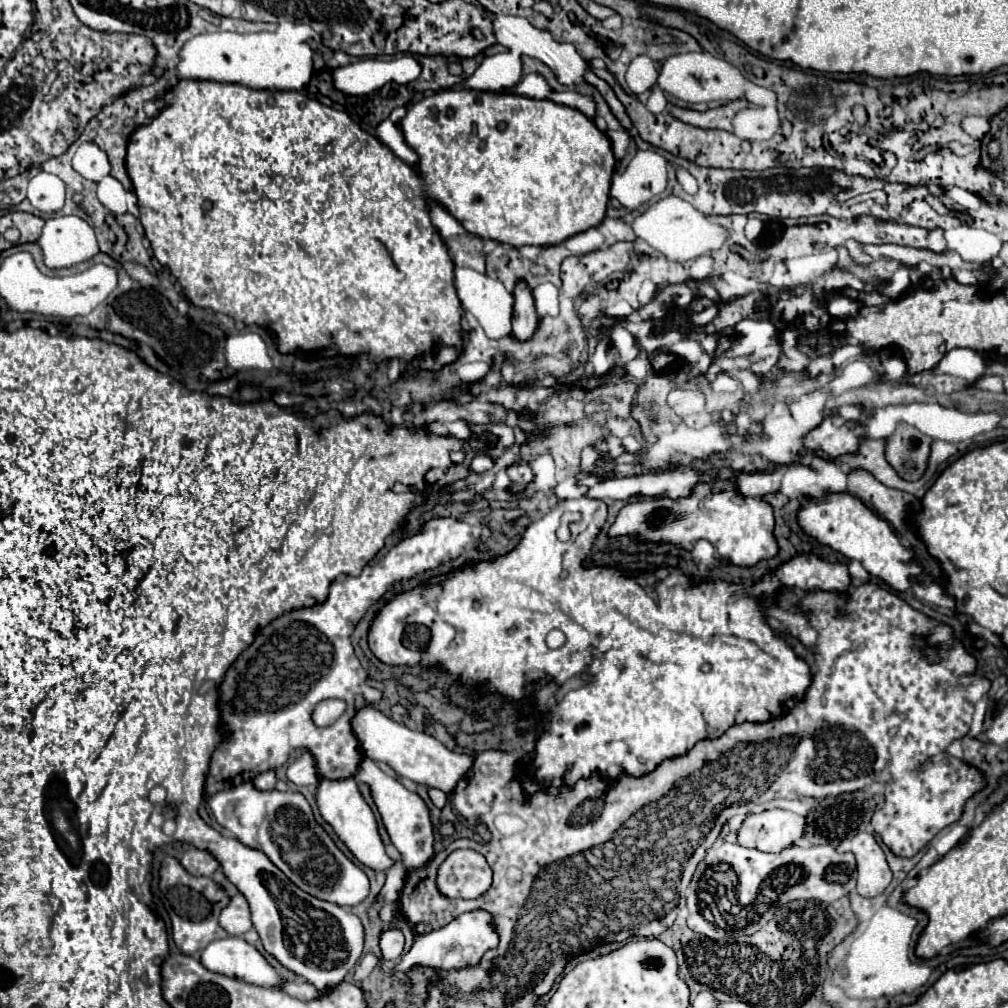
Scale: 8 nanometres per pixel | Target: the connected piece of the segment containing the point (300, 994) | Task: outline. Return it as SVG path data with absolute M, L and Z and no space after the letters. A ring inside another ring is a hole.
M281 983L281 989L285 989L291 997L297 997L301 1001L311 1001L311 999L319 999L321 991L317 991L311 983Z

